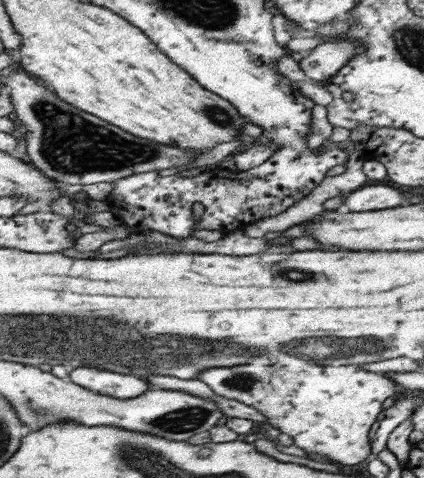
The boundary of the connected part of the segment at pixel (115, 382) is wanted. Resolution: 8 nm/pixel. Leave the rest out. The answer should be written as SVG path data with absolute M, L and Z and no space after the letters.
M93 367L72 369L67 379L91 391L121 399L133 399L151 390L145 379L139 379L135 375L121 375Z

